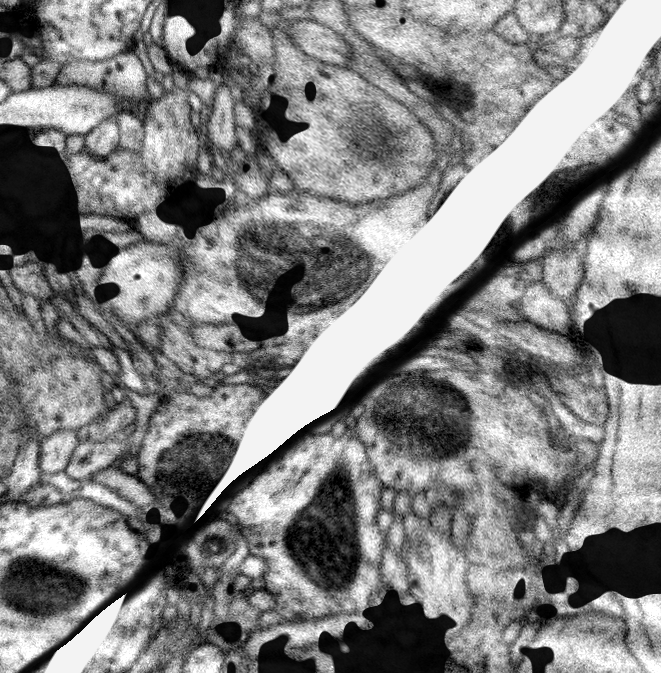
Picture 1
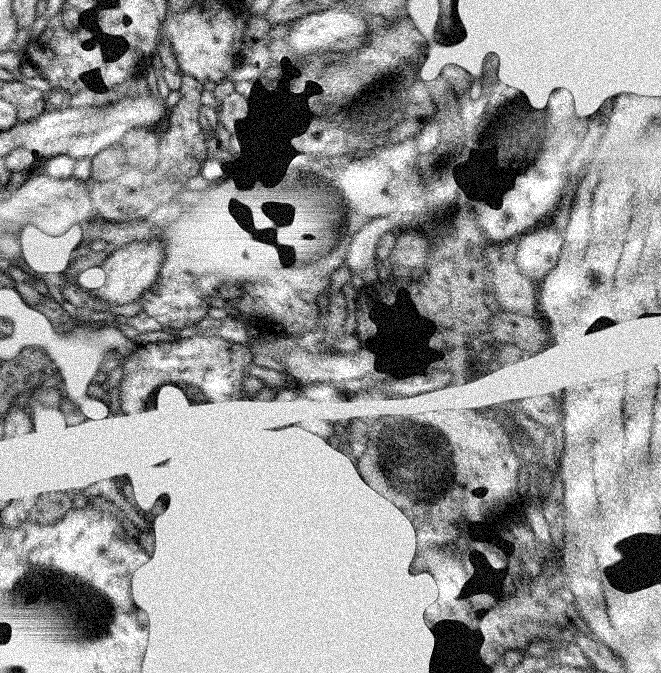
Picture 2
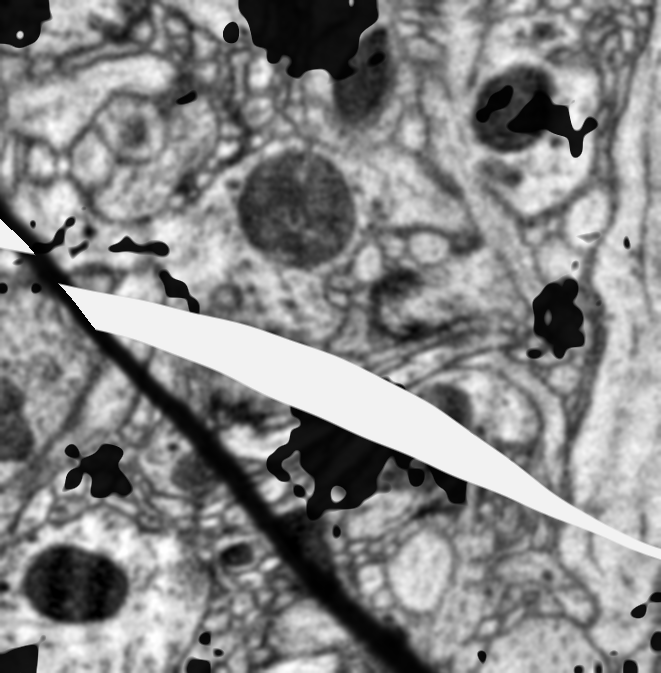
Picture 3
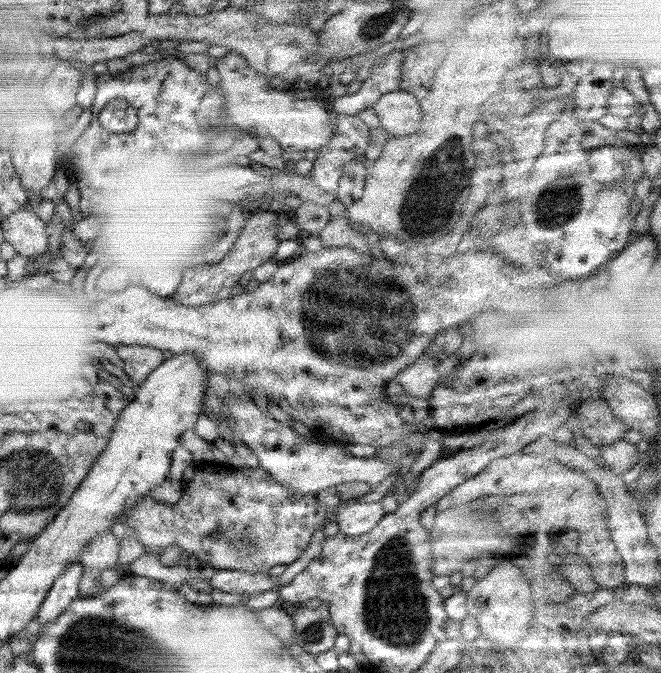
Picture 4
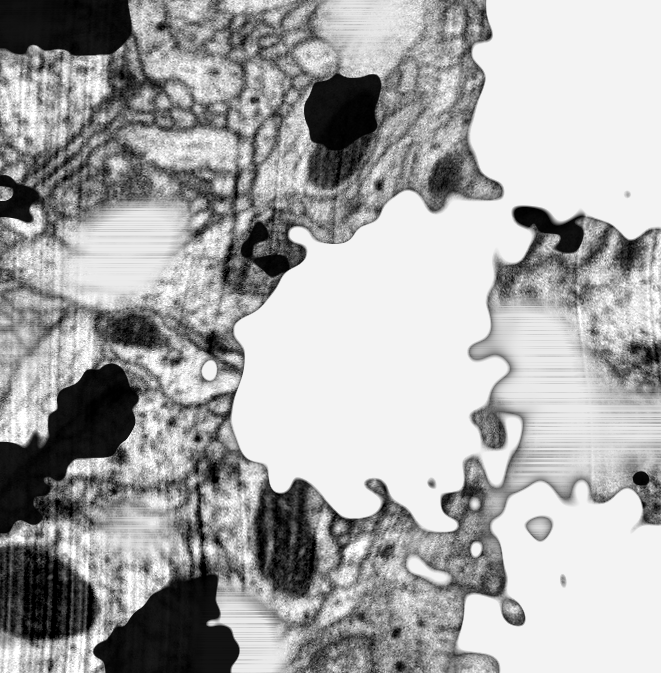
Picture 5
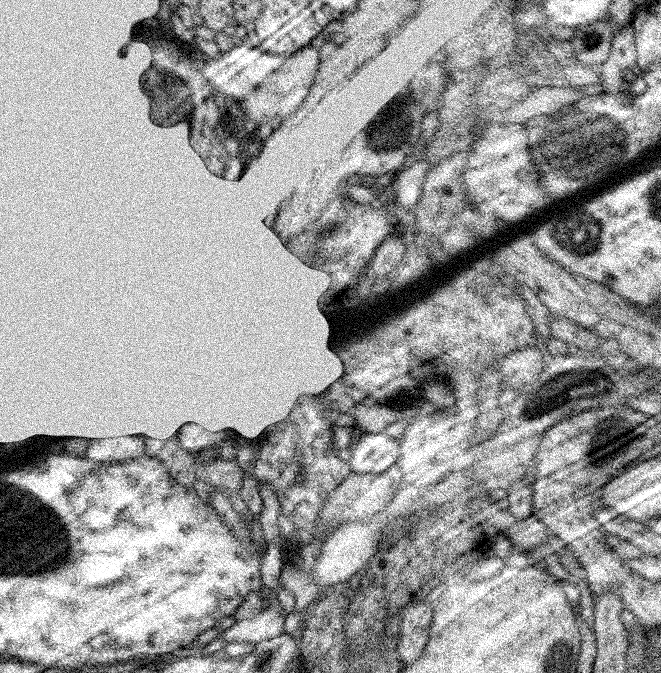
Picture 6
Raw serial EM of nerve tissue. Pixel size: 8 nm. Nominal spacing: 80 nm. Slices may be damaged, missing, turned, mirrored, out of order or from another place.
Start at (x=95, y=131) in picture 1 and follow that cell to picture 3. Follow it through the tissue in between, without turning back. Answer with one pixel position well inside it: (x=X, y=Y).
(x=91, y=164)

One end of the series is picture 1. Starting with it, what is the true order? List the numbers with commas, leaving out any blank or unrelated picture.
1, 2, 3, 4, 5, 6

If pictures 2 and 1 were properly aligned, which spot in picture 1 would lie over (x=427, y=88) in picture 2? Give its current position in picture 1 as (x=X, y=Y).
(x=429, y=133)

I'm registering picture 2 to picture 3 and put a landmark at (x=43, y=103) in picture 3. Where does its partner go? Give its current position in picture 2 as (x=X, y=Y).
(x=77, y=132)

